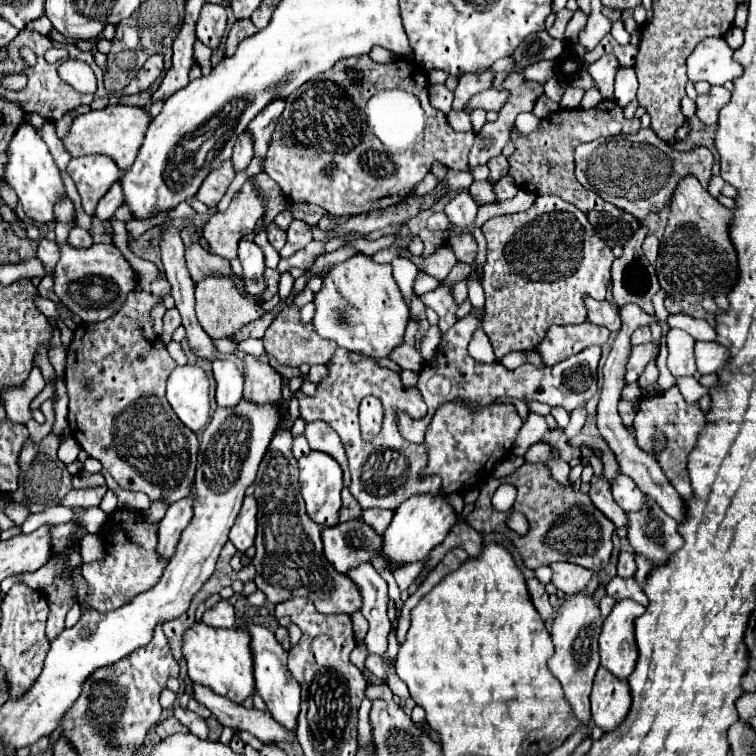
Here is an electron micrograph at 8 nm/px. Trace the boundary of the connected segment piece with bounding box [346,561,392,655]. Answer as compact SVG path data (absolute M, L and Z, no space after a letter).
M366 561L360 563L358 567L350 569L346 573L352 583L358 585L360 595L362 595L362 607L360 613L368 619L370 629L364 639L366 647L370 653L384 655L386 651L386 637L392 629L390 619L386 615L386 605L388 605L388 585L386 581L376 573L376 569Z

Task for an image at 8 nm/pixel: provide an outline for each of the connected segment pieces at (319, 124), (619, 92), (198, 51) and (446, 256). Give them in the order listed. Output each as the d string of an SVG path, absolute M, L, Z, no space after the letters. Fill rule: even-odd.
M368 55L346 57L340 59L330 71L318 73L314 79L306 81L298 91L294 91L286 99L286 103L288 103L284 111L286 123L284 123L284 115L276 123L266 153L266 165L270 167L270 177L280 185L284 197L290 203L310 203L326 209L328 213L358 215L358 213L368 213L370 209L374 211L374 209L396 205L398 201L408 197L408 191L418 181L424 179L424 175L430 171L434 161L445 164L449 169L460 171L468 169L468 153L476 133L454 131L448 125L446 115L430 105L428 79L424 75L424 69L416 61L398 59L388 65L378 65ZM380 89L404 89L420 99L422 109L426 111L426 129L422 137L416 139L416 143L408 147L394 145L394 143L390 145L390 141L382 141L370 131L366 119L366 103Z
M622 67L616 75L616 93L614 93L616 103L620 103L620 107L624 109L630 101L636 99L636 89L638 89L638 81L636 81L634 69Z
M196 43L196 45L194 45L194 59L196 59L196 63L202 67L202 75L208 75L208 73L212 71L210 57L212 57L212 51L210 51L204 43Z
M446 244L427 259L424 259L421 256L414 256L407 249L403 249L400 252L400 256L408 257L419 270L437 278L441 282L448 276L457 263L454 252L451 247Z

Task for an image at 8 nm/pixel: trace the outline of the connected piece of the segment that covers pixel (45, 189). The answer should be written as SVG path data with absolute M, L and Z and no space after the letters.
M22 121L18 125L14 137L8 143L6 157L8 157L8 161L4 165L4 179L16 191L26 215L38 223L54 221L52 207L64 195L64 187L62 187L60 171L46 147L44 139L38 135L38 129L34 125L30 125L28 121Z

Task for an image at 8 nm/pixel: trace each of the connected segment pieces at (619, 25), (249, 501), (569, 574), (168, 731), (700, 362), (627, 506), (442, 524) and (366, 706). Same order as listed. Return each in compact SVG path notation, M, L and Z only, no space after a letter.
M616 21L616 23L612 25L612 37L614 37L620 45L628 45L630 35L626 33L626 29L624 29L624 23L622 23L622 21Z
M252 495L244 497L244 505L242 505L238 517L236 517L234 527L230 529L230 541L234 543L234 547L240 553L244 553L248 547L254 545L256 527L258 527L256 515L258 515L258 503L256 503L256 499Z
M552 563L552 571L554 571L552 575L554 585L566 595L580 593L594 575L594 571L586 567L578 567L574 563Z
M168 717L168 719L164 719L164 721L160 721L160 723L156 725L156 733L158 733L162 739L166 739L166 737L170 737L170 735L174 735L174 733L188 733L188 727L184 727L176 717Z
M698 341L696 343L696 367L704 373L718 373L724 369L724 361L730 361L730 351L716 341Z
M620 475L616 481L612 481L612 495L626 513L640 511L646 505L646 495L628 475Z
M442 493L440 495L416 495L414 499L402 503L402 507L394 511L392 523L382 533L382 541L384 541L382 553L400 567L418 563L424 557L428 557L428 553L438 543L442 543L442 539L454 525L454 519L456 519L456 513Z
M364 698L358 710L358 733L360 733L360 747L372 741L372 726L370 723L370 710L372 701Z

